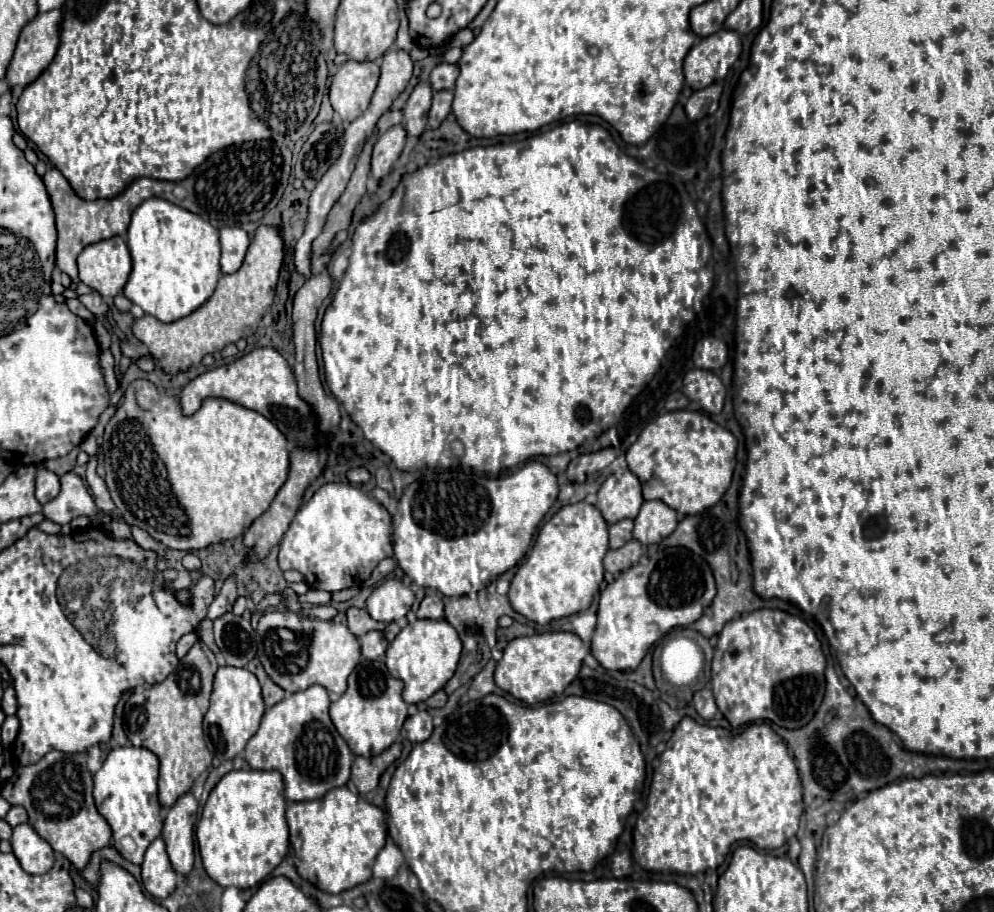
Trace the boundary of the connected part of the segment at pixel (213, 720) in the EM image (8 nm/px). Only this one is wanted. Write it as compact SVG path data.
M219 667L213 681L211 705L205 715L205 743L207 749L221 761L235 759L243 753L247 741L257 733L259 721L265 713L265 703L261 697L261 685L257 677L243 667Z

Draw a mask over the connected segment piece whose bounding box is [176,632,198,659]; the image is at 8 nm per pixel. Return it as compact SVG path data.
M195 632L183 635L181 639L179 639L179 643L176 645L176 656L179 657L179 659L183 659L183 657L187 655L187 651L189 651L189 649L194 645L197 639Z

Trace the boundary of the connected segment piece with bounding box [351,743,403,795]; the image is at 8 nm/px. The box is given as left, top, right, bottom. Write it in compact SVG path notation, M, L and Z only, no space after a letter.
M393 743L389 749L385 749L381 755L375 757L355 757L351 767L351 781L359 789L361 795L373 791L379 783L381 773L387 769L395 759L401 755L401 743Z

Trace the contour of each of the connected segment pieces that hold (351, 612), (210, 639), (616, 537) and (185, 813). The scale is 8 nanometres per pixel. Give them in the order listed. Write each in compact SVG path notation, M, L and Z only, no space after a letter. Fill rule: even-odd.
M349 607L349 609L347 609L347 627L351 629L353 635L361 637L361 635L365 635L365 633L371 631L371 629L383 631L383 629L385 629L385 623L377 623L375 619L371 619L365 609Z
M204 619L199 624L199 638L207 645L209 648L216 647L214 634L213 634L213 622L209 619Z
M621 519L613 525L609 525L609 547L619 549L623 547L629 539L633 539L633 519Z
M193 793L181 795L175 805L169 807L163 839L167 843L167 853L173 863L173 869L181 875L187 875L193 869L193 829L197 821L197 799Z

